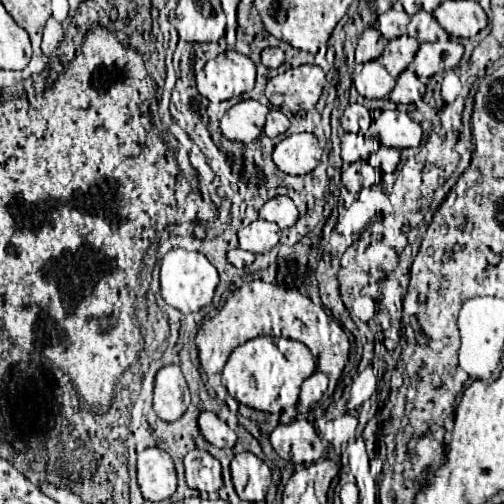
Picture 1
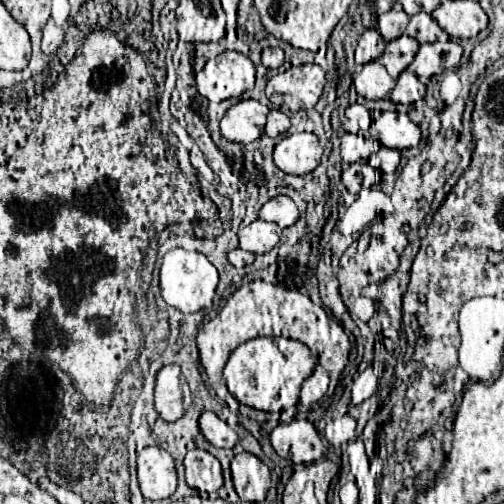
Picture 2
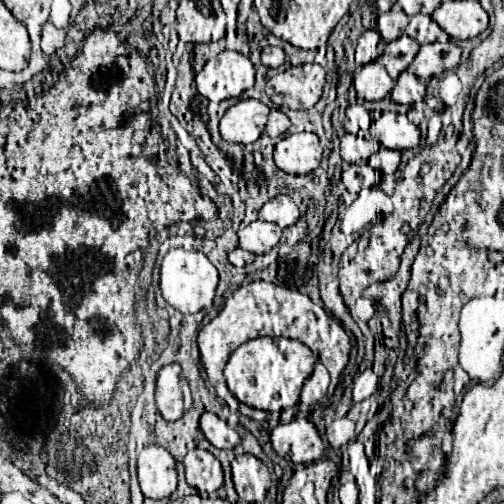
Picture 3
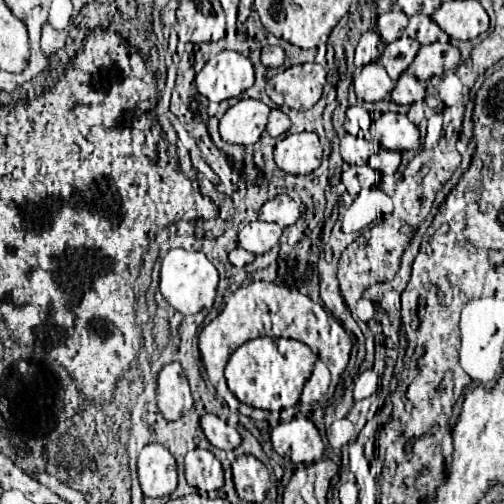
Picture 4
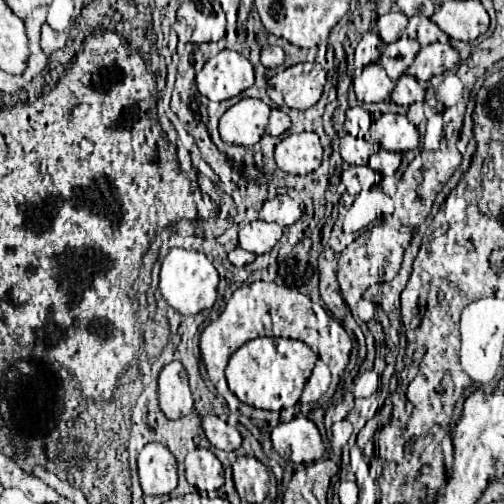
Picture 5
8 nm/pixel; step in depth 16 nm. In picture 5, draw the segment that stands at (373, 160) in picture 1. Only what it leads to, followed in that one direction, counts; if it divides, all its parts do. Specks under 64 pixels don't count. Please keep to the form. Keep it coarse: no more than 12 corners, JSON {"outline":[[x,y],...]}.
{"outline":[[379,150],[368,166],[375,175],[375,185],[383,191],[384,177],[392,177],[400,166],[400,152]]}

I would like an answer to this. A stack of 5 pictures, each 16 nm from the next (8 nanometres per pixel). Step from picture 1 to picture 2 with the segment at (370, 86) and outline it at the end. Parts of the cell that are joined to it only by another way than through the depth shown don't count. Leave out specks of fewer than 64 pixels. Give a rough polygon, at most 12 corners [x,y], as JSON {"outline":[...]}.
{"outline":[[376,60],[354,74],[356,92],[386,98],[396,80]]}

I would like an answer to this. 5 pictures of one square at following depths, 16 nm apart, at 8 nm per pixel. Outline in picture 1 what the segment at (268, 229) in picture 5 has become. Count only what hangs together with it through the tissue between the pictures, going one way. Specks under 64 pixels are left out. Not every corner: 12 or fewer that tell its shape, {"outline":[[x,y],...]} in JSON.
{"outline":[[254,220],[238,230],[242,250],[264,254],[278,244],[278,224]]}

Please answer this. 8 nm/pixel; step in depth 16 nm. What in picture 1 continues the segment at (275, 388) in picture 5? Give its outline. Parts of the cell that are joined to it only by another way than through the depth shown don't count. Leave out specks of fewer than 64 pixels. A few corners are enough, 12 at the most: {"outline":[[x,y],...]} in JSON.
{"outline":[[262,336],[230,354],[222,384],[244,406],[296,406],[316,362],[302,342]]}

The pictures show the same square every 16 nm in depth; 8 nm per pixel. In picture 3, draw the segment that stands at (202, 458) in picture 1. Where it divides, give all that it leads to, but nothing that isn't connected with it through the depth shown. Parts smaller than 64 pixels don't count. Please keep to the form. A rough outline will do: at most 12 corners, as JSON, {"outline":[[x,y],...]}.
{"outline":[[208,450],[184,458],[186,482],[206,498],[224,484],[222,466]]}

